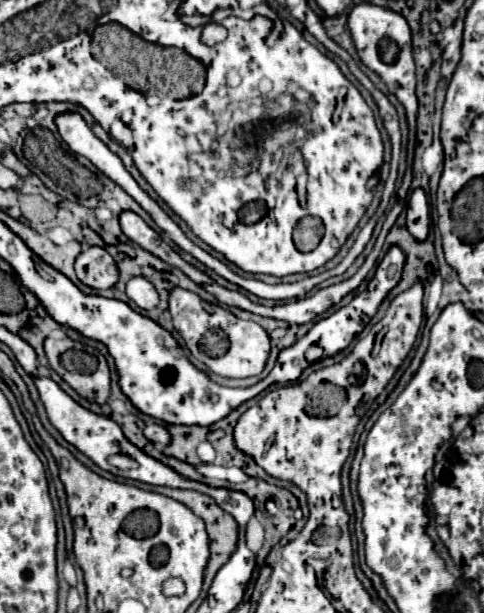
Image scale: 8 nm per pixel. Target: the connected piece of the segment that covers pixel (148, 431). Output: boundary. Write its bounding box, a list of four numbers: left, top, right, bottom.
[143,423,171,444]

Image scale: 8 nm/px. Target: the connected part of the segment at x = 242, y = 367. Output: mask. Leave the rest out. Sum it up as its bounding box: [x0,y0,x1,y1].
[169,288,271,378]

